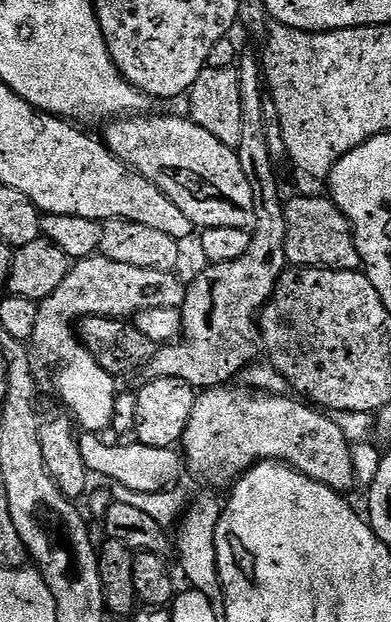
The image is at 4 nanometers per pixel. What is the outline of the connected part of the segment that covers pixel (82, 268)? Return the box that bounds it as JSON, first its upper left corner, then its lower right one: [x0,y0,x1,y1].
[31,256,187,368]

